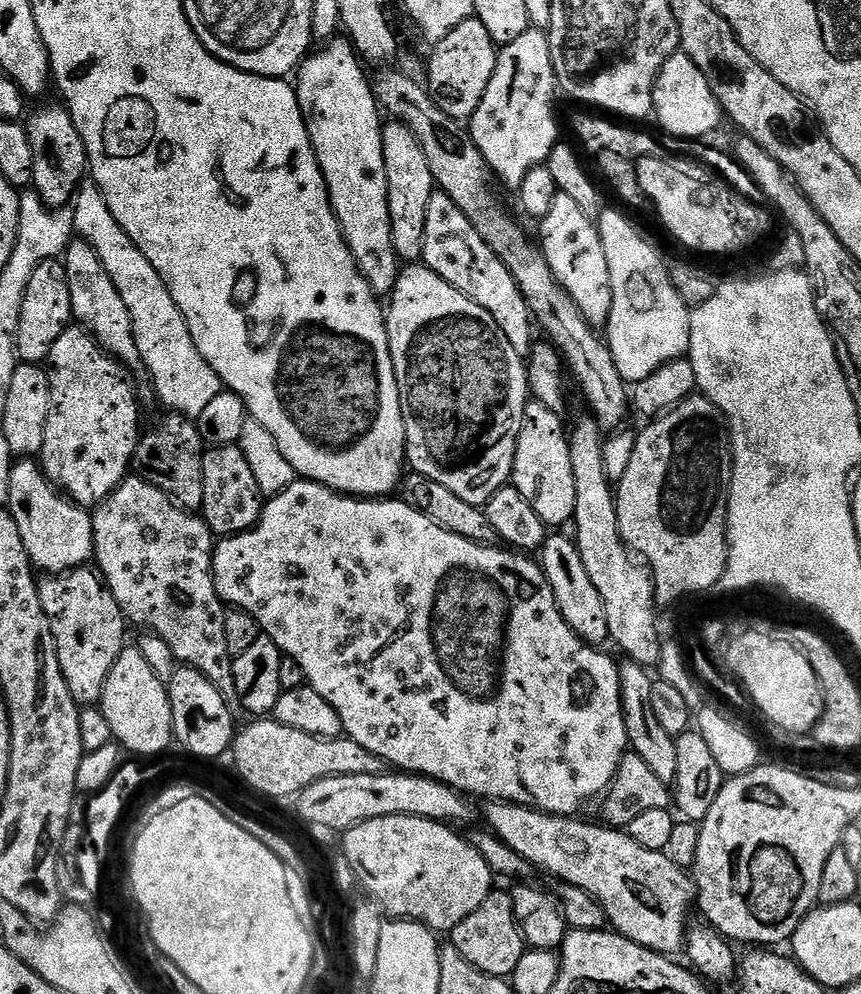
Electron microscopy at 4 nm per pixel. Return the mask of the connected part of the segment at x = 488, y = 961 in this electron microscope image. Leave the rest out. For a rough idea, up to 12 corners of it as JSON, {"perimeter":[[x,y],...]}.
{"perimeter":[[507,891],[462,918],[451,947],[482,974],[512,977],[526,950]]}

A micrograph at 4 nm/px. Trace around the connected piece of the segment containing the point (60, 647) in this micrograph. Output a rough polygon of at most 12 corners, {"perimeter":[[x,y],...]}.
{"perimeter":[[91,567],[39,581],[58,662],[96,706],[126,621]]}

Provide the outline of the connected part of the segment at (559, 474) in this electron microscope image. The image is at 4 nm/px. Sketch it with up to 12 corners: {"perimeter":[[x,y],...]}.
{"perimeter":[[524,411],[511,487],[549,526],[575,517],[561,413]]}

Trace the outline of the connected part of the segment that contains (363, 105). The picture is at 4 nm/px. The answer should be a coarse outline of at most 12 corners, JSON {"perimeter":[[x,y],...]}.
{"perimeter":[[351,40],[295,73],[344,240],[384,298],[402,264],[382,112]]}

